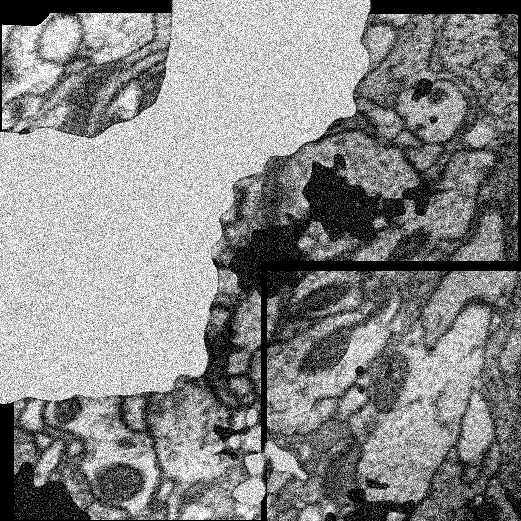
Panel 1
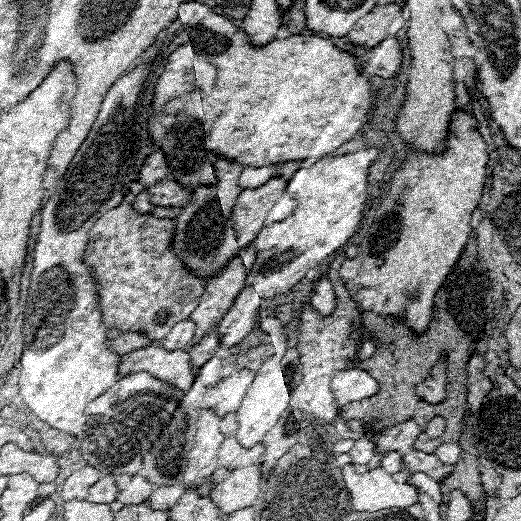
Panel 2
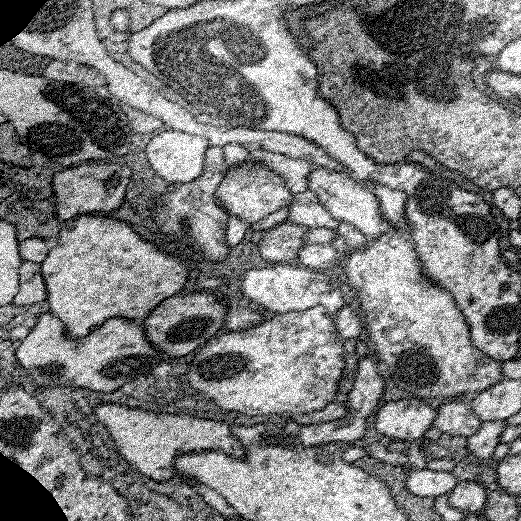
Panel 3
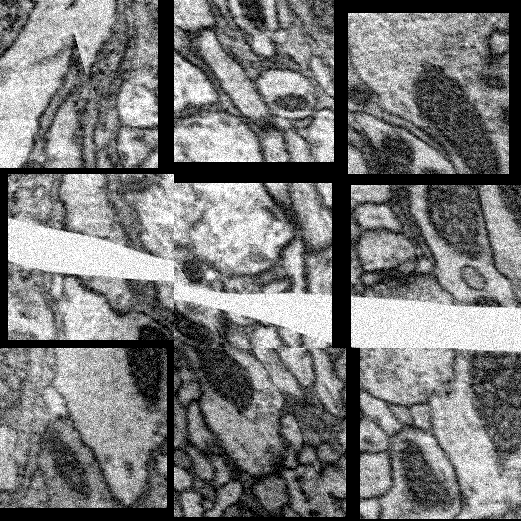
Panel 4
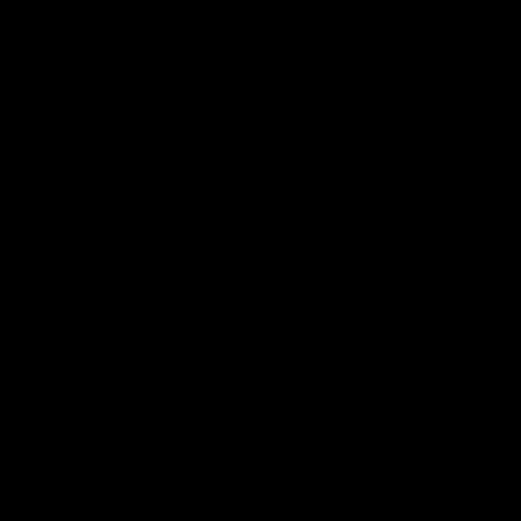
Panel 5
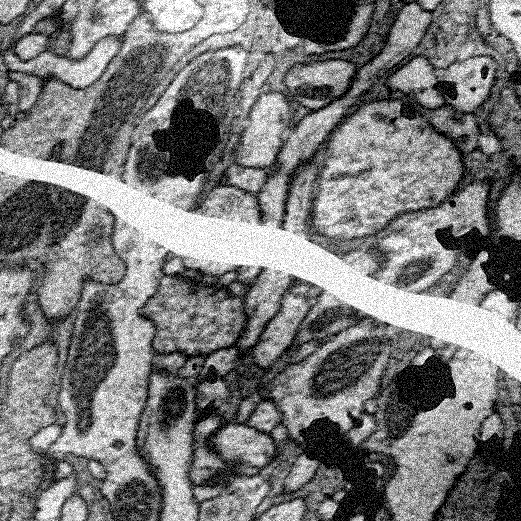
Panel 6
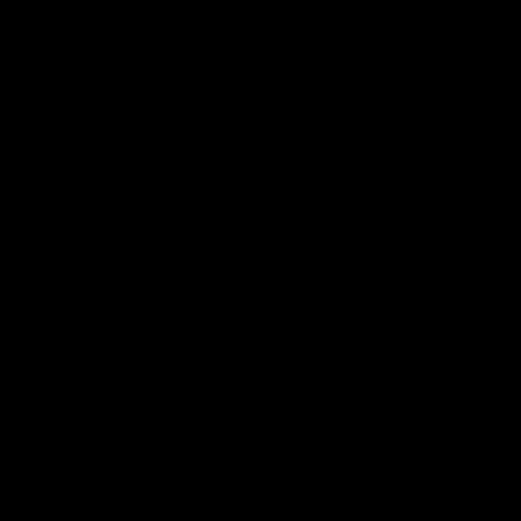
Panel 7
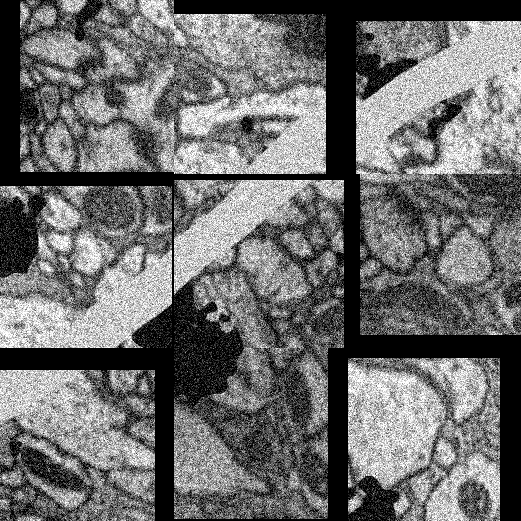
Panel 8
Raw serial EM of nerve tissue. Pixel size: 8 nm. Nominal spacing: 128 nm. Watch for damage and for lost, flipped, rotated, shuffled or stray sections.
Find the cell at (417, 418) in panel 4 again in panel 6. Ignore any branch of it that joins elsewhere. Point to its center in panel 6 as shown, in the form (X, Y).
(170, 363)

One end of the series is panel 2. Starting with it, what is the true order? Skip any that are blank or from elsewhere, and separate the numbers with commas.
2, 4, 6, 1, 3, 8

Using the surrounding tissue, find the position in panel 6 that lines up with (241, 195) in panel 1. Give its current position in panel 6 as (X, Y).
(288, 174)

